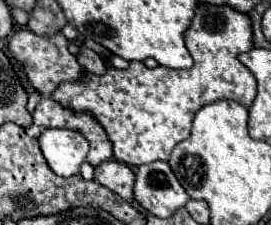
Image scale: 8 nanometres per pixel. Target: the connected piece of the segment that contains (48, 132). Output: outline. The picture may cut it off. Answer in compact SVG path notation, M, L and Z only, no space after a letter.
M44 129L38 143L48 167L56 175L72 177L80 173L80 167L88 155L88 141L80 131Z

